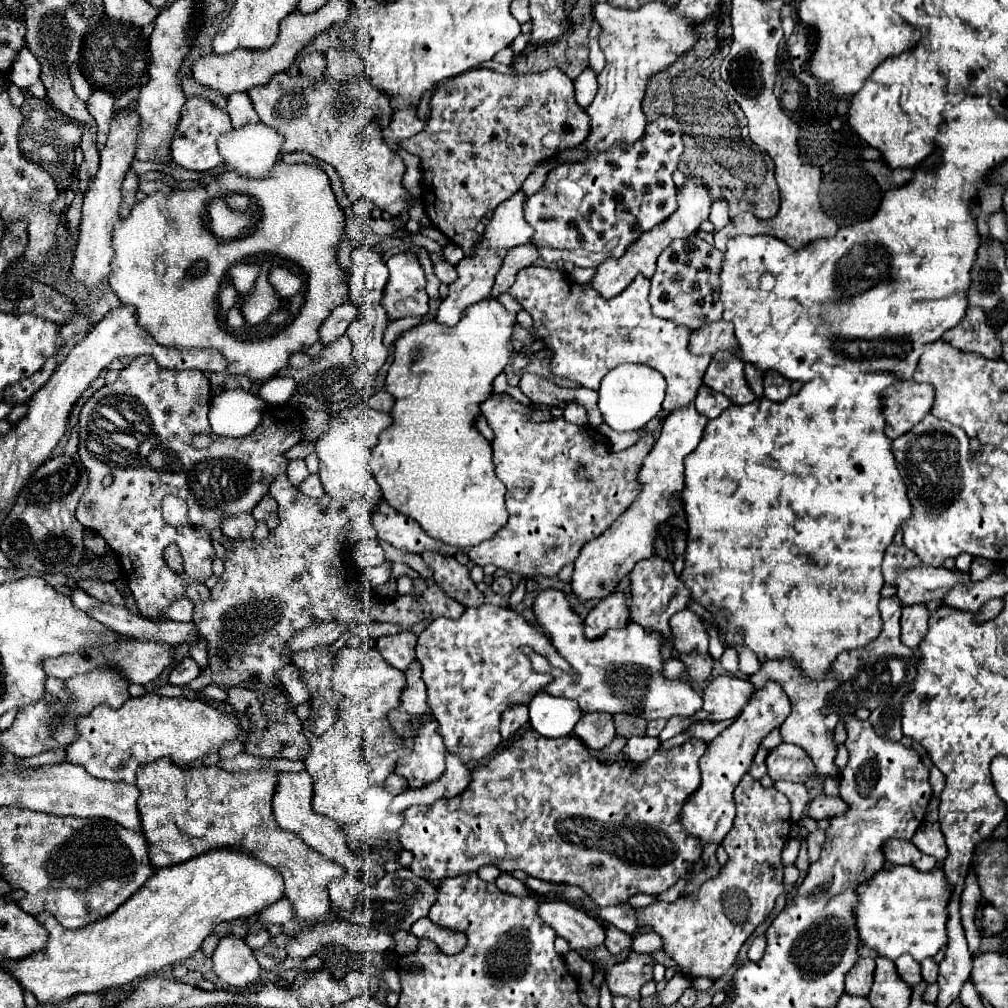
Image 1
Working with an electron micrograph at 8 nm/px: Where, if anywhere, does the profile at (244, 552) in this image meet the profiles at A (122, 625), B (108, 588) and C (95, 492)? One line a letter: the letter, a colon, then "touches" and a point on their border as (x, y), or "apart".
A: touches (196, 628)
B: apart
C: touches (272, 479)

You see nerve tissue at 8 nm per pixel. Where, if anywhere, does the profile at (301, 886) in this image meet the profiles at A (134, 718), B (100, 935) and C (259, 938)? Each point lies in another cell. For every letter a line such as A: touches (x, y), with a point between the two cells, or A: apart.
A: touches (156, 759)
B: touches (236, 850)
C: apart

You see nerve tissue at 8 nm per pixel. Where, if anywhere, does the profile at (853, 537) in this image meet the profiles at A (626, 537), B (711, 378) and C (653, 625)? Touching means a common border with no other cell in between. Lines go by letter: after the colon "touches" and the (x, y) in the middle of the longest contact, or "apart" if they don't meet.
A: touches (685, 458)
B: touches (742, 404)
C: touches (686, 586)

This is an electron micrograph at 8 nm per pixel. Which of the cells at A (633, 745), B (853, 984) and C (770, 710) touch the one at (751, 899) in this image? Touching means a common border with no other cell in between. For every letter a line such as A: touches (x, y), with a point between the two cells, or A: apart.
A: apart
B: apart
C: touches (735, 807)

